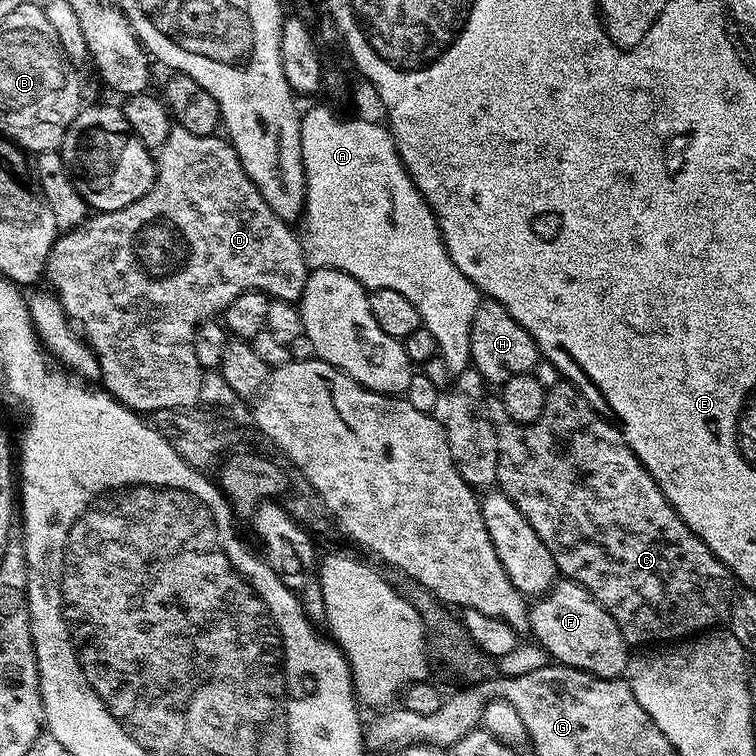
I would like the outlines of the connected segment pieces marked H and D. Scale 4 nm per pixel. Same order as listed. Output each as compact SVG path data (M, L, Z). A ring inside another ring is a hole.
M481 299L478 310L474 310L474 322L470 326L470 364L482 374L489 385L505 384L518 374L526 374L535 369L542 357L534 338L496 300Z
M173 126L170 134L166 134L166 140L160 148L155 149L154 159L156 161L156 181L151 190L138 202L130 202L122 210L113 212L96 212L89 215L83 224L71 228L69 232L57 235L54 246L48 255L48 261L44 267L47 287L55 292L62 302L62 310L67 314L69 320L78 329L84 341L92 347L92 352L98 360L100 367L98 373L99 383L103 391L109 392L119 404L124 404L131 412L151 414L158 410L174 410L175 408L187 410L200 404L200 377L202 369L198 358L194 358L194 342L196 328L204 320L219 317L238 294L246 294L250 290L265 292L273 300L299 301L304 287L308 281L310 265L304 259L302 240L299 235L292 233L293 225L287 220L278 218L270 206L266 206L266 198L250 182L246 170L242 170L242 162L238 154L232 149L231 143L223 135L213 134L211 136L199 136L190 134L190 130Z

